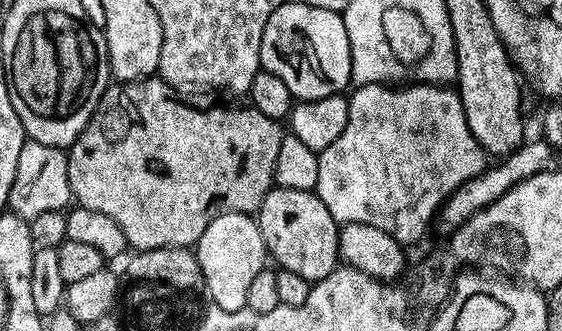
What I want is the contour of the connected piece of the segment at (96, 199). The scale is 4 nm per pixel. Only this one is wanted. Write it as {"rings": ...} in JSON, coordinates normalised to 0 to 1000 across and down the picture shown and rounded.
{"rings":[[[281,233],[246,239],[242,251],[199,248],[190,278],[180,293],[165,353],[155,369],[133,435],[119,456],[119,520],[128,604],[142,625],[167,631],[171,644],[187,644],[187,656],[208,668],[215,704],[222,704],[228,749],[240,758],[263,758],[288,746],[345,749],[354,731],[358,704],[365,704],[372,668],[379,668],[379,656],[397,650],[404,637],[459,640],[464,607],[472,607],[472,595],[489,550],[488,502],[493,492],[493,462],[498,459],[500,426],[507,405],[505,387],[496,387],[502,384],[498,363],[472,353],[472,341],[464,341],[445,317],[409,323],[395,296],[383,293],[375,299],[375,314],[383,320],[383,341],[372,341],[372,372],[365,372],[365,396],[372,408],[304,408],[304,402],[294,402],[294,378],[283,378],[283,317],[290,329],[290,287],[301,281],[302,263],[306,263],[304,254]]]}

